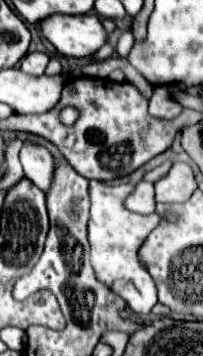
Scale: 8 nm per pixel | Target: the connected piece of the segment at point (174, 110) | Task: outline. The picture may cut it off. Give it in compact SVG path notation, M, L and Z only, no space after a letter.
M155 86L153 88L153 98L149 100L149 114L161 120L171 120L175 116L181 114L183 106L175 104L173 100L167 98L167 90L169 86Z

